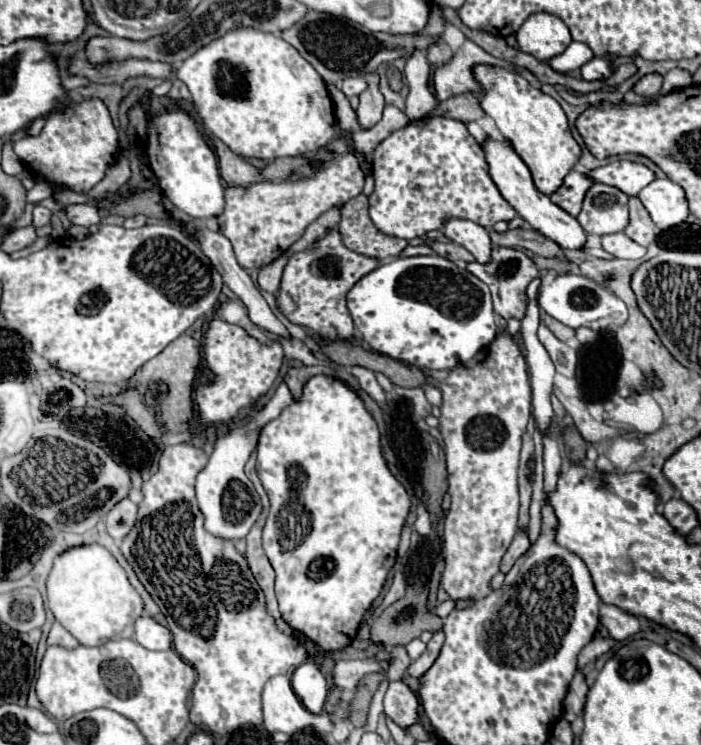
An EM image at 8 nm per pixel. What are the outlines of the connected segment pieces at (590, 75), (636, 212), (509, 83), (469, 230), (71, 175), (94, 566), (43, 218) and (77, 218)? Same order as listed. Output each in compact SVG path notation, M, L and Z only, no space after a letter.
M592 57L588 63L584 63L582 67L580 67L580 71L582 71L582 77L586 79L586 81L594 81L594 79L606 79L606 77L610 77L610 67L608 67L608 61L606 59L602 59L602 57Z
M630 197L628 211L630 211L630 223L626 225L624 235L628 235L632 241L636 241L642 247L648 247L656 237L656 229L650 213L646 211L646 207L638 197Z
M474 65L472 75L482 87L480 107L494 119L496 127L510 141L516 155L528 165L538 191L544 195L554 193L558 183L562 183L572 165L580 159L580 147L570 135L568 119L558 101L532 87L522 75L500 65Z
M446 219L442 233L450 241L466 247L476 261L486 263L486 259L490 259L492 243L490 243L488 231L482 225L468 219Z
M92 99L72 105L64 113L50 115L38 137L22 137L14 143L14 153L32 171L42 173L54 183L66 183L76 193L86 193L116 161L118 133L106 105Z
M82 545L58 555L48 575L48 607L80 645L104 645L110 639L126 639L134 633L134 621L142 615L142 599L126 579L124 569L102 545Z
M36 205L34 211L32 211L32 225L34 225L34 227L44 227L44 225L48 225L48 223L50 223L50 215L52 215L52 213L50 213L46 207Z
M94 203L66 205L66 217L70 219L70 223L82 227L96 227L100 223L100 213Z

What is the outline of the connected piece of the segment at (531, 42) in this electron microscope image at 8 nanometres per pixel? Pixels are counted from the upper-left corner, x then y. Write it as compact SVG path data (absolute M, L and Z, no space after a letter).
M532 13L516 31L518 47L534 55L538 61L548 61L560 55L572 41L568 27L550 13Z

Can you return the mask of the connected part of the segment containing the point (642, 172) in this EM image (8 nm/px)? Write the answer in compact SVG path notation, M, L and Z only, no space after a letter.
M626 159L596 167L588 173L588 177L596 183L612 185L612 187L624 191L626 195L638 195L648 183L654 181L654 173L646 165L626 161Z

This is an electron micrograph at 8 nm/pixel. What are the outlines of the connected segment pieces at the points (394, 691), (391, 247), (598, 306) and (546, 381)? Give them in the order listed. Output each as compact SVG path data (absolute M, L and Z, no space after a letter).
M390 681L384 695L384 713L400 727L408 727L418 721L418 697L402 681Z
M358 195L342 207L342 221L338 225L338 231L342 233L344 245L348 249L358 251L362 255L378 257L382 261L390 257L398 257L400 251L408 245L406 239L390 237L374 227L368 215L366 195Z
M558 275L554 281L540 287L538 303L548 315L574 329L590 327L602 331L612 325L624 325L628 319L626 305L612 291L600 287L598 283L594 283L584 275Z
M534 279L528 287L528 313L522 319L522 335L524 335L524 347L528 351L528 367L532 371L532 407L534 407L534 417L538 421L540 431L544 433L546 423L554 417L552 405L550 405L550 395L552 389L550 375L554 375L554 363L542 343L536 337L538 329L538 305L536 305L536 291L540 287L540 279Z

